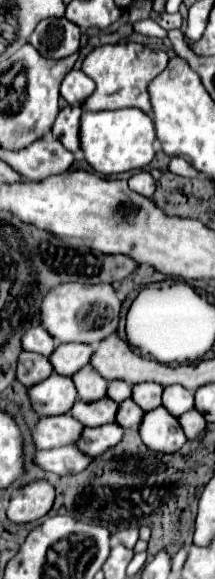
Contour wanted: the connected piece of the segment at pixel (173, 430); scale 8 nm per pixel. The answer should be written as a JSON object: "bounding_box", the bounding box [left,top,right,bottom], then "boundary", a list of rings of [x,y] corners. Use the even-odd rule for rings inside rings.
{"bounding_box":[140,406,188,454],"boundary":[[[162,406],[146,412],[144,422],[140,424],[140,436],[142,442],[158,454],[174,454],[188,440],[178,418],[168,414],[168,410]]]}

